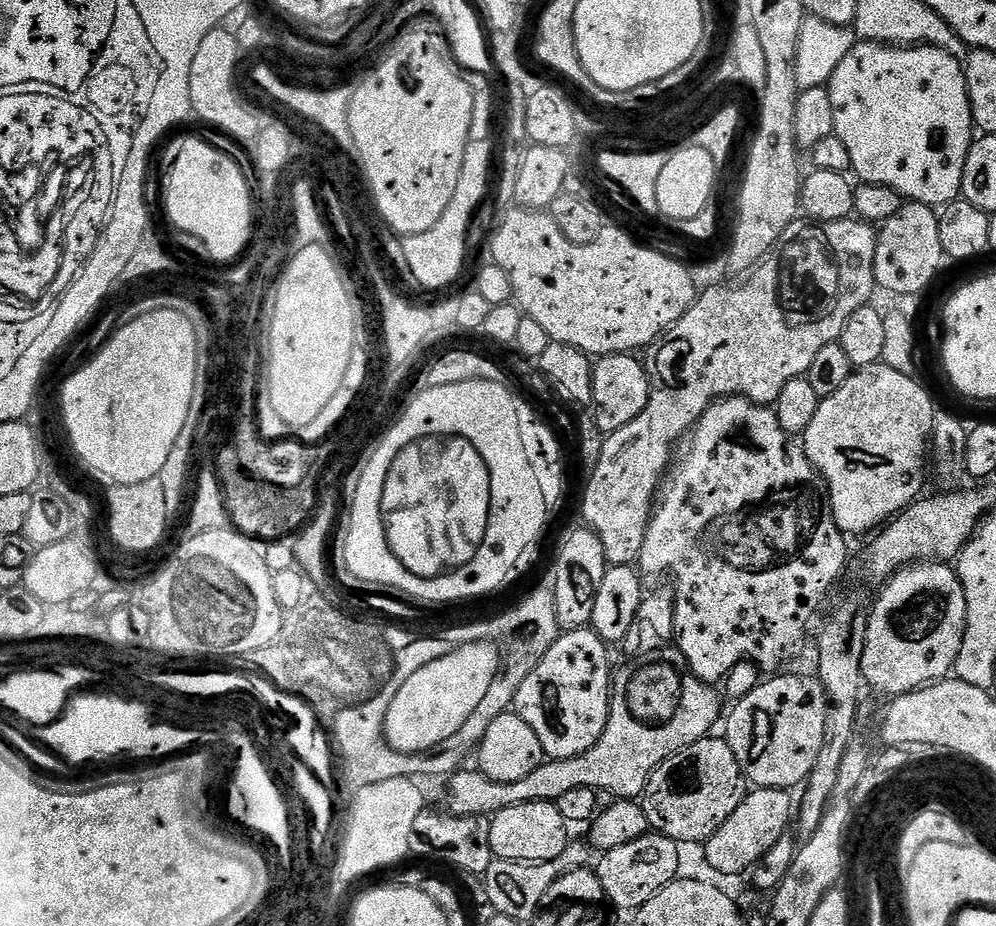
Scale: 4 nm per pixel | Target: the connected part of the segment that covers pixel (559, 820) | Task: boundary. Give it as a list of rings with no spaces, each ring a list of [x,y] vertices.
[[[535,800],[529,804],[515,804],[504,808],[491,817],[492,825],[486,839],[492,847],[491,855],[497,860],[521,860],[527,864],[545,864],[547,860],[557,860],[568,849],[570,824],[564,820],[555,803],[547,800]]]

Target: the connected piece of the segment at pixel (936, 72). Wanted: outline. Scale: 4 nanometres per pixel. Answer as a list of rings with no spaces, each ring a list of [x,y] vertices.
[[[932,48],[928,52],[908,52],[912,50],[896,50],[900,52],[848,52],[840,56],[838,66],[833,70],[831,78],[827,82],[830,94],[830,106],[834,114],[835,135],[846,146],[850,153],[852,172],[860,175],[859,179],[866,184],[886,186],[903,196],[905,201],[914,204],[929,204],[931,208],[939,209],[954,200],[961,199],[962,170],[966,166],[968,151],[972,148],[974,139],[974,121],[972,119],[972,103],[968,97],[968,87],[964,77],[964,69],[961,61],[944,52],[940,48]]]

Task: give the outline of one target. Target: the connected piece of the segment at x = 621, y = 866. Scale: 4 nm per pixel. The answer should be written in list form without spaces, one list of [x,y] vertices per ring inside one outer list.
[[[655,830],[637,834],[633,840],[627,840],[622,846],[607,849],[600,860],[600,865],[595,865],[596,877],[602,882],[602,890],[609,905],[616,908],[629,908],[635,910],[643,906],[651,896],[661,892],[668,884],[681,875],[680,851],[681,845],[663,836]]]

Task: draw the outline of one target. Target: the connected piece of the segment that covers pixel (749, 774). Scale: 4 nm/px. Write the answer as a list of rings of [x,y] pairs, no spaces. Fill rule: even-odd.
[[[776,674],[771,678],[760,682],[756,688],[750,690],[741,700],[735,701],[731,705],[732,713],[728,716],[728,733],[726,739],[730,750],[734,750],[734,758],[738,758],[740,768],[744,772],[747,783],[756,788],[782,788],[787,790],[794,789],[803,785],[809,774],[814,770],[814,762],[818,758],[818,750],[822,750],[822,742],[824,741],[824,731],[826,730],[826,694],[824,693],[824,683],[821,682],[819,675],[812,676],[780,676],[784,674]]]

